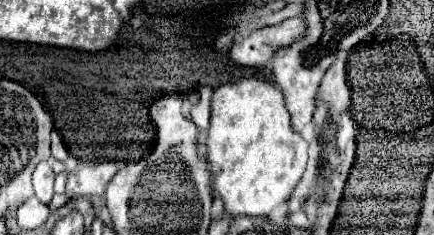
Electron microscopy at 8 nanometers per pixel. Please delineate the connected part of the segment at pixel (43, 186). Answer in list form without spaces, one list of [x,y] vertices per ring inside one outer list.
[[[40,162],[34,170],[34,192],[36,198],[44,204],[48,204],[54,196],[54,176],[56,174],[48,162]]]

